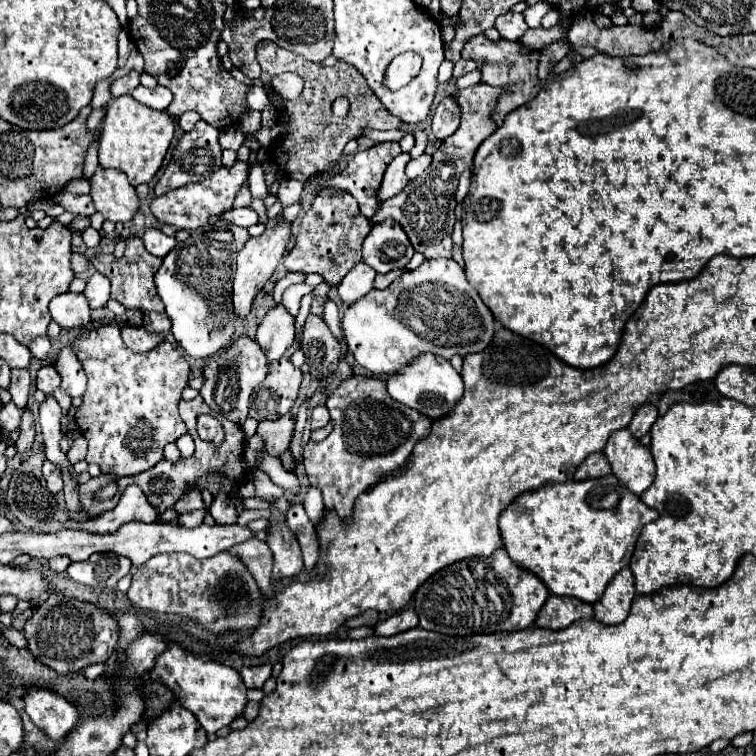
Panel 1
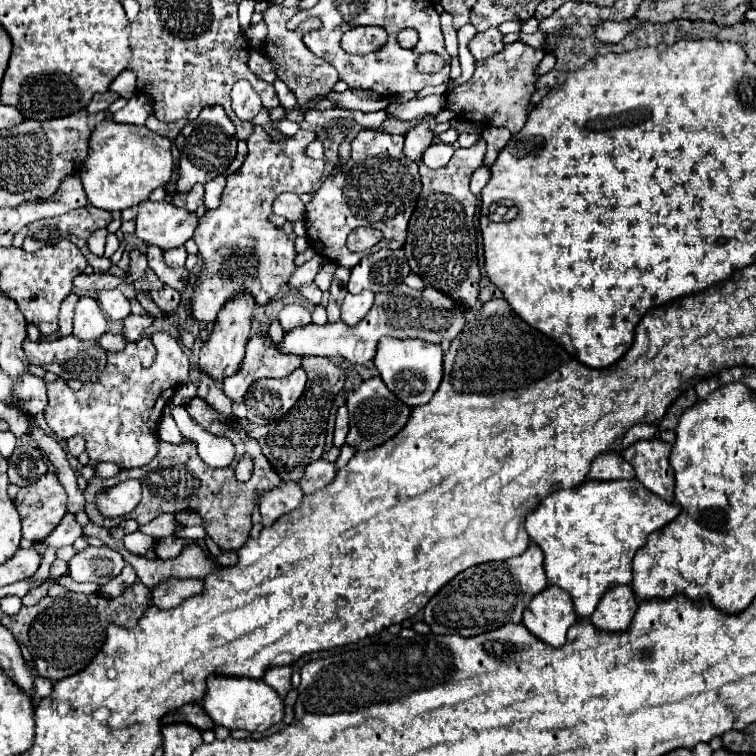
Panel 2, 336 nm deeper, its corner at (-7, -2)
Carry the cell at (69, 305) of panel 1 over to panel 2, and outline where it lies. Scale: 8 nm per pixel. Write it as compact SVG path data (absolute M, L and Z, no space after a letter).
M80 297L74 309L74 337L80 341L94 341L106 333L106 317L92 297Z

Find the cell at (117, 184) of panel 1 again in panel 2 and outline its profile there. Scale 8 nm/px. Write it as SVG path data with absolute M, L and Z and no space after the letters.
M144 201L138 207L136 235L164 251L182 247L188 239L192 239L198 227L196 213L178 209L168 201Z

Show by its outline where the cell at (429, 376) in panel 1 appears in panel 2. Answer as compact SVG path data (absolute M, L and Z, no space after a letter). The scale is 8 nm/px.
M384 337L380 339L376 347L374 365L380 371L382 381L386 387L408 407L426 405L432 395L436 393L440 381L442 381L442 349L440 345L424 343L422 339L392 339Z

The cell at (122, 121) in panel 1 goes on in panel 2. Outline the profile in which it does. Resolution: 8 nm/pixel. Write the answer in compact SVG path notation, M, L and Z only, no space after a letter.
M104 119L96 125L90 137L88 159L80 177L88 201L104 211L124 211L148 199L156 187L164 187L172 175L170 141L152 133L144 125L122 125L112 119Z

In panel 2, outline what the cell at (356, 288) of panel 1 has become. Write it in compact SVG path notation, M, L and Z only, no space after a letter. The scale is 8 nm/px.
M362 291L362 293L358 293L358 295L348 293L348 295L344 297L342 309L340 309L340 319L342 319L346 325L354 327L356 323L360 323L360 321L364 319L364 315L370 311L372 303L374 303L374 293L372 293L372 291Z

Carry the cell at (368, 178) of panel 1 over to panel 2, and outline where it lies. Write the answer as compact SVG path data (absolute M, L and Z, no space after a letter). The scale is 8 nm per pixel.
M362 129L354 137L352 149L350 149L350 159L344 165L344 169L336 169L332 175L328 175L328 179L320 185L320 189L316 193L312 193L312 201L306 205L306 219L304 219L306 233L308 233L306 239L308 239L308 245L318 255L326 257L328 261L332 261L336 265L352 269L364 257L364 253L348 251L346 237L352 229L356 229L360 225L370 225L370 227L380 229L384 233L384 241L380 245L376 245L376 249L380 249L380 247L402 249L404 247L408 221L410 221L410 215L412 215L416 201L420 197L422 183L420 183L418 165L404 155L402 145L404 145L402 135L388 135L388 133L374 131L374 129Z

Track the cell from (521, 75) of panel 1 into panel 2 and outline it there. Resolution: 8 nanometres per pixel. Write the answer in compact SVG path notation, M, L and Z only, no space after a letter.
M522 41L506 45L494 57L476 63L472 79L446 95L446 109L456 111L462 119L472 123L484 123L488 127L506 127L512 133L518 133L530 109L530 95L536 91L536 73L534 69L542 61L544 51L524 45Z

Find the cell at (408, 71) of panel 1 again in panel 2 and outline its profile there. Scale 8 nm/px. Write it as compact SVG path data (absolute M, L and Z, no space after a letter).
M426 53L418 61L420 71L440 71L442 69L442 59L436 53Z

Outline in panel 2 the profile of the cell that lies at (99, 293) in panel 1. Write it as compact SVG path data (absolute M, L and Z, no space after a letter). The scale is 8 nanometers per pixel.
M120 289L100 291L98 303L100 303L102 311L108 315L108 319L122 321L122 319L126 319L130 315L130 301L122 295Z

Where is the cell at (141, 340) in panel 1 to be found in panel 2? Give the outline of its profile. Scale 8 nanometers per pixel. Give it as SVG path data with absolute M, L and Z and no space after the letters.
M144 337L144 339L136 341L136 345L138 345L138 353L140 353L142 365L144 365L144 367L150 367L150 365L154 363L154 357L156 357L156 349L154 349L150 337Z

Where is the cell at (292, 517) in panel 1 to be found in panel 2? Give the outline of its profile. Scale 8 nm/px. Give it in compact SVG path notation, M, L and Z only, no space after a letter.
M318 459L316 463L306 467L304 477L300 479L300 487L306 495L310 495L318 489L324 489L334 477L336 477L336 463L328 463L324 459Z

